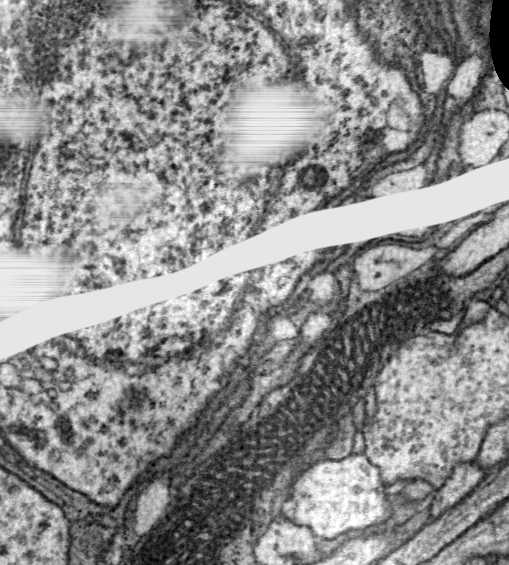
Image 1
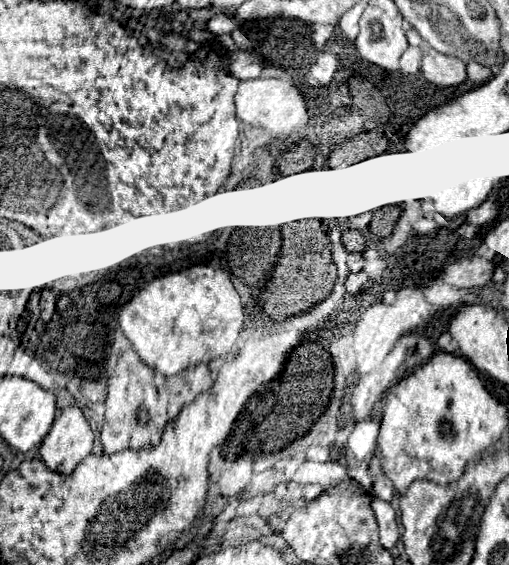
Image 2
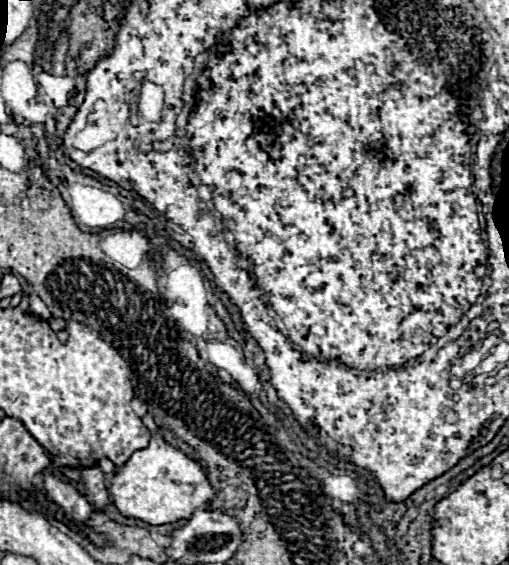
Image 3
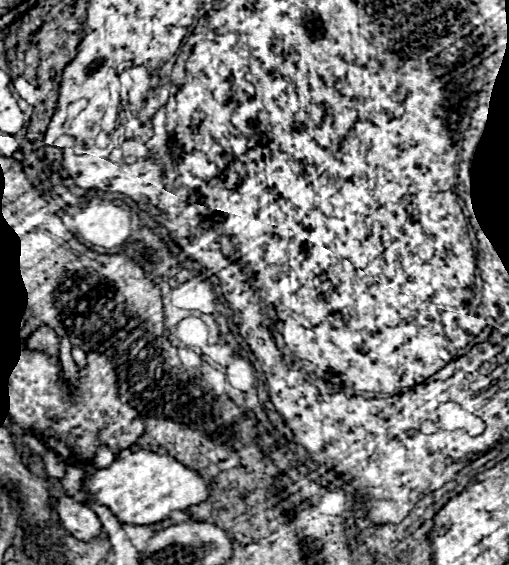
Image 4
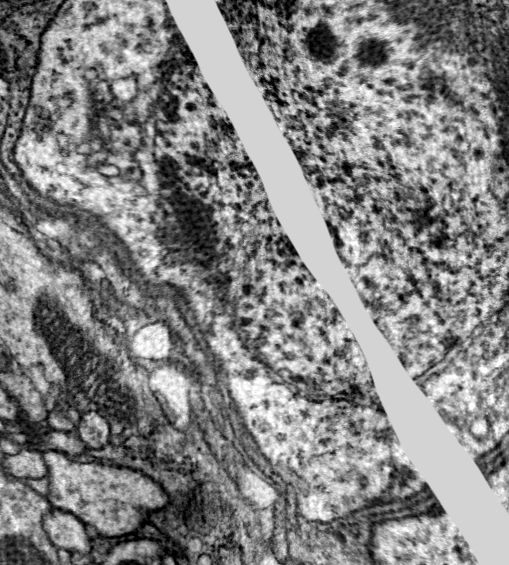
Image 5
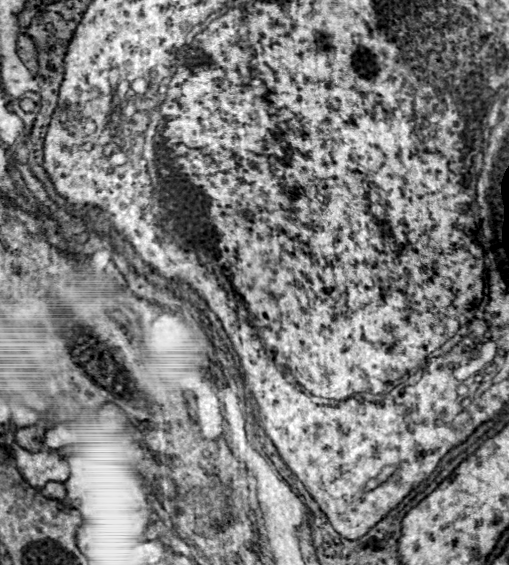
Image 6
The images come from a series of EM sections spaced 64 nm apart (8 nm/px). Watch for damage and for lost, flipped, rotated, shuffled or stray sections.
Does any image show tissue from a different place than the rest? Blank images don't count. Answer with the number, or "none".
2

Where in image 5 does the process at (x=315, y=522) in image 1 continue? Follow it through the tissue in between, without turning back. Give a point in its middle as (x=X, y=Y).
(x=108, y=498)

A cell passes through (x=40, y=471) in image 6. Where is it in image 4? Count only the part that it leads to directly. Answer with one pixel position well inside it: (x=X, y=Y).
(x=55, y=465)

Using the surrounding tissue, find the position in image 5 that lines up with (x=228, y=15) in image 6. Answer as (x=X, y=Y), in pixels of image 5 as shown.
(x=240, y=2)

